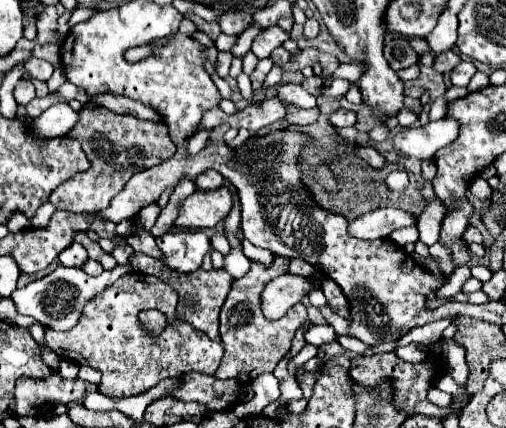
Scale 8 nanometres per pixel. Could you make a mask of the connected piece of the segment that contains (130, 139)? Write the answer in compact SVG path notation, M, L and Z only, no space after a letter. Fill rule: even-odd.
M101 106L83 108L79 114L81 114L81 122L77 122L77 126L69 132L69 136L81 142L83 152L87 154L91 166L83 174L77 174L69 182L63 182L49 196L49 202L59 210L85 212L85 214L101 212L111 202L111 198L125 188L133 172L161 164L163 160L173 158L173 154L177 152L177 146L173 144L165 124L139 120L129 114L115 114ZM139 152L143 154L143 164L133 166L133 158L135 158L133 154Z

